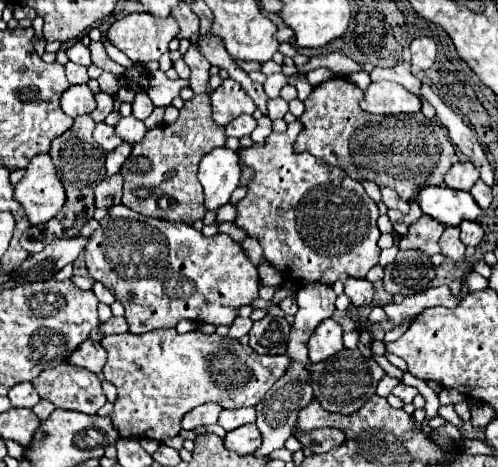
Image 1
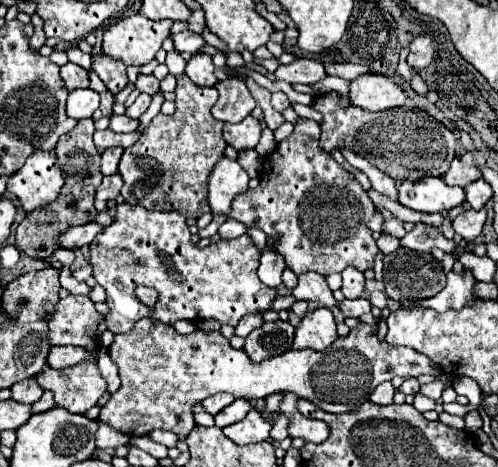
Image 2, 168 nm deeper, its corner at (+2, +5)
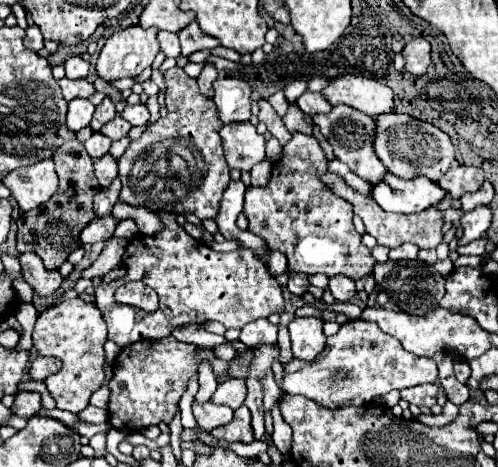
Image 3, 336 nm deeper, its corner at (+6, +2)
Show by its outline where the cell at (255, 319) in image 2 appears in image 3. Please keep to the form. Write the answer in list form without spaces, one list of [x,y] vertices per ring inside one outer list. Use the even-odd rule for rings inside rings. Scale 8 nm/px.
[[[268,319],[248,323],[240,333],[240,341],[250,349],[256,345],[276,345],[278,343],[276,337],[278,337],[278,325],[272,325]]]

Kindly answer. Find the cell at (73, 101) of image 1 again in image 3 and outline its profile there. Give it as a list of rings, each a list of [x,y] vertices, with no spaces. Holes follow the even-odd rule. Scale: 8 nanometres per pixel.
[[[88,99],[70,101],[68,103],[68,129],[76,133],[82,127],[88,127],[92,115],[94,115],[94,105]]]

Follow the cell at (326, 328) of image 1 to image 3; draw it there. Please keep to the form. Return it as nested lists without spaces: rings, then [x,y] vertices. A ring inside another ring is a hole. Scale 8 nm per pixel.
[[[296,317],[290,321],[288,331],[292,339],[292,353],[296,359],[312,361],[318,353],[324,351],[326,335],[322,331],[324,321],[316,317]]]

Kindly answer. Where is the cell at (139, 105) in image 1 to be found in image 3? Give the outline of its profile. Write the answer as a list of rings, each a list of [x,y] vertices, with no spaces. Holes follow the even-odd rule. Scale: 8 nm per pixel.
[[[138,103],[138,105],[126,105],[126,109],[120,113],[130,125],[146,125],[150,121],[150,113],[148,109]]]

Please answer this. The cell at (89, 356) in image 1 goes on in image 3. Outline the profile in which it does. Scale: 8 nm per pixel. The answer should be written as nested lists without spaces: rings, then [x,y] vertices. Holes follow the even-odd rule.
[[[38,355],[32,363],[30,363],[30,369],[28,369],[28,375],[30,379],[34,381],[44,381],[46,377],[50,377],[52,373],[60,371],[60,361],[56,361],[54,357],[42,357]]]

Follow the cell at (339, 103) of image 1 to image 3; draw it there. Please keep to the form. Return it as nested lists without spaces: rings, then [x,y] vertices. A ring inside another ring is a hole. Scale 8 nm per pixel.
[[[388,113],[378,117],[374,149],[390,173],[398,177],[424,175],[434,183],[438,183],[438,179],[448,171],[450,163],[454,161],[454,145],[444,131],[404,113]]]

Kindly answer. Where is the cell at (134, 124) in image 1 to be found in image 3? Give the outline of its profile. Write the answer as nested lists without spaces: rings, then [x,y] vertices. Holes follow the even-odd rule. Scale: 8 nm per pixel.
[[[116,115],[112,121],[108,121],[108,123],[100,129],[100,133],[106,135],[106,137],[110,137],[112,141],[118,141],[118,139],[122,139],[122,137],[128,133],[130,127],[132,127],[132,125],[130,125],[128,121],[124,121],[120,115]]]

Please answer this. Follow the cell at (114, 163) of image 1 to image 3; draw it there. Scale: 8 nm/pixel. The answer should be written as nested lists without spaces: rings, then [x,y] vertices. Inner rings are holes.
[[[106,153],[106,155],[100,157],[100,159],[96,159],[96,161],[94,161],[94,173],[96,173],[96,177],[98,177],[98,183],[100,183],[102,187],[108,187],[108,185],[118,177],[116,159],[114,159],[110,153]]]

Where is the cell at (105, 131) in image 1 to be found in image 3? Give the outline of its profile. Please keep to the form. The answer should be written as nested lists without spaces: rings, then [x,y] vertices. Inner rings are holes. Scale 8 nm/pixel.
[[[94,133],[94,135],[84,143],[84,147],[86,147],[86,151],[88,151],[88,155],[90,155],[92,159],[98,159],[98,157],[102,157],[102,155],[108,153],[110,143],[112,143],[112,141],[108,141],[108,137],[104,137],[102,133]]]

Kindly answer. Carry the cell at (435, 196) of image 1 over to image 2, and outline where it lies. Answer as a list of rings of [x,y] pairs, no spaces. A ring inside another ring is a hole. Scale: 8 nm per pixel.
[[[424,176],[416,182],[400,182],[400,204],[418,212],[446,212],[466,202],[462,188],[448,186],[442,178]]]

